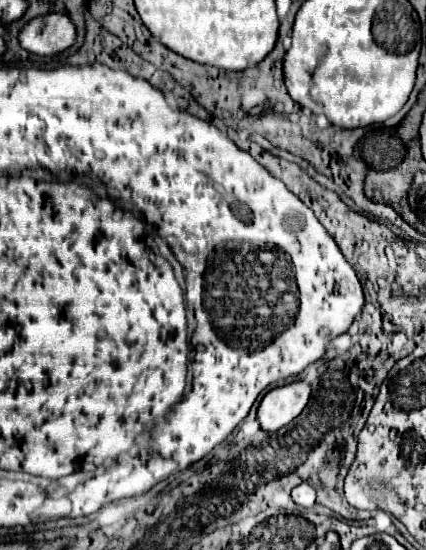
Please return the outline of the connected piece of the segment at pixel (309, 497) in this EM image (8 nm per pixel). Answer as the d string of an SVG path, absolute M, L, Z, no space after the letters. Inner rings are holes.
M302 483L293 488L291 497L297 505L304 508L313 507L316 503L316 491L307 483Z

